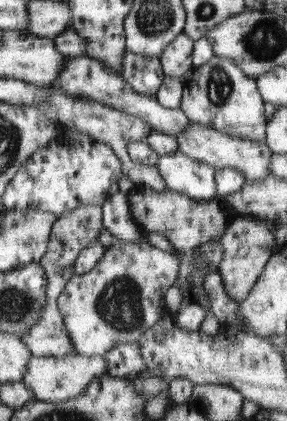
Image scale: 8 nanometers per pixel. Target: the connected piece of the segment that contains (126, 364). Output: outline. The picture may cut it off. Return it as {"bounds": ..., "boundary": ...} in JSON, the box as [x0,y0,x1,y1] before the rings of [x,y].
{"bounds":[103,342,146,379],"boundary":[[[138,342],[119,344],[108,352],[103,359],[106,362],[106,374],[117,379],[126,379],[146,369],[140,355]]]}

